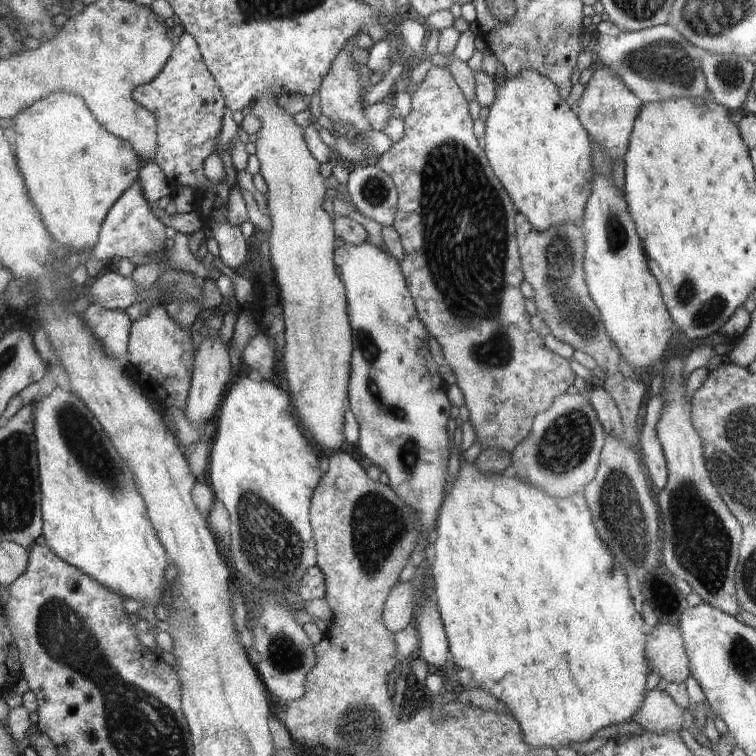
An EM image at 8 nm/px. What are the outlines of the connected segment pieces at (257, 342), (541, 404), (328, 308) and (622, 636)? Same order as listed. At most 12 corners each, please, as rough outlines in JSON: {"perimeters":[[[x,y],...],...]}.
{"perimeters":[[[261,329],[241,358],[264,380],[272,381],[277,361]],[[434,65],[378,161],[399,263],[482,451],[574,384],[518,210]],[[262,94],[256,156],[290,398],[344,444],[351,328],[324,166]],[[462,459],[450,668],[533,749],[632,721],[647,626],[583,492]]]}

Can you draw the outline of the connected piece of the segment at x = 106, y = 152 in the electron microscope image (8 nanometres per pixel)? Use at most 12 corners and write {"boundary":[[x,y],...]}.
{"boundary":[[76,94],[15,117],[16,160],[52,240],[98,244],[139,176]]}

